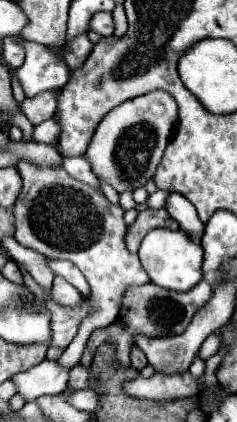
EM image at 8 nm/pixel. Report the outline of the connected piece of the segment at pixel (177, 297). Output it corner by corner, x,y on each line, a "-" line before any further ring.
200,280
194,288
190,288
188,292
172,292
168,288
160,288
154,282
142,284
142,286
130,286
124,292
122,298
122,306
120,306
120,316
114,324
106,326
106,328
98,328
92,332
92,336
86,342
84,354
80,358
80,362
92,362
94,350
106,342
112,340
116,344
116,358
118,362
122,362
124,366
130,364
130,350
134,344
136,336
148,336
148,338
160,338
160,336
176,336
182,334
188,324
192,322
192,316
208,302
208,298
212,296
212,286
206,280

